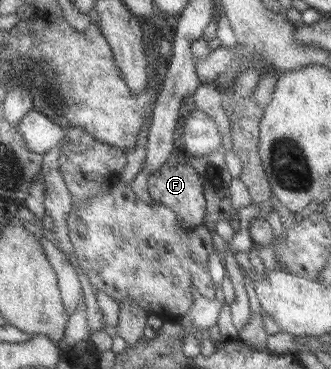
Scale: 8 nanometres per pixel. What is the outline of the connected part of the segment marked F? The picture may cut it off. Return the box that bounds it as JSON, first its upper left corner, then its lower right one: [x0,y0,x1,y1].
[146,162,205,230]

